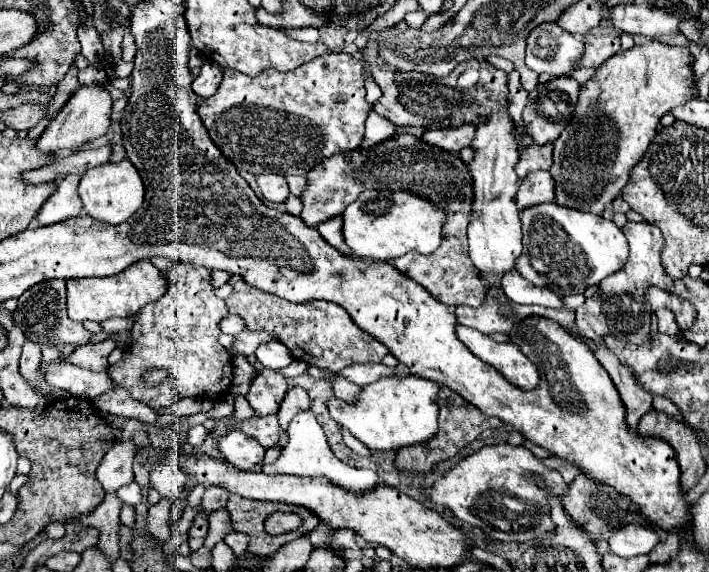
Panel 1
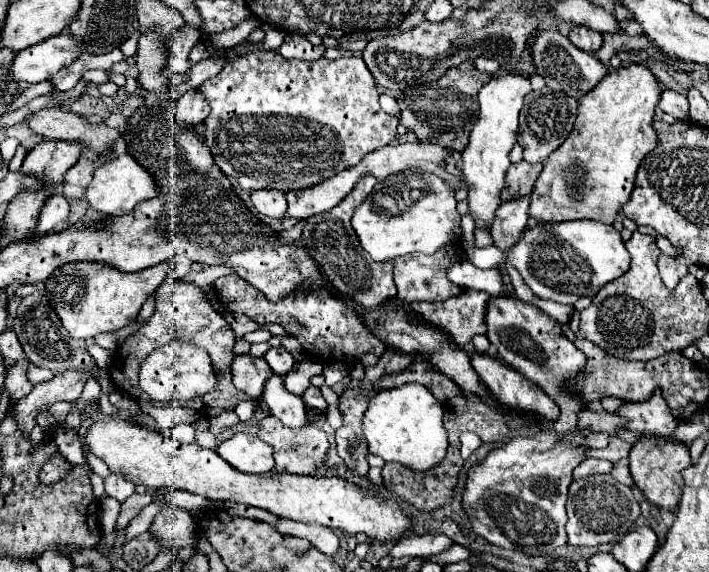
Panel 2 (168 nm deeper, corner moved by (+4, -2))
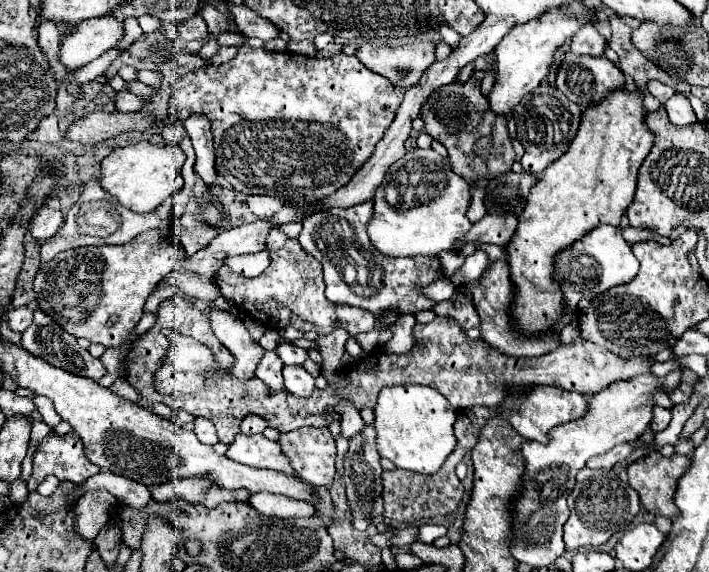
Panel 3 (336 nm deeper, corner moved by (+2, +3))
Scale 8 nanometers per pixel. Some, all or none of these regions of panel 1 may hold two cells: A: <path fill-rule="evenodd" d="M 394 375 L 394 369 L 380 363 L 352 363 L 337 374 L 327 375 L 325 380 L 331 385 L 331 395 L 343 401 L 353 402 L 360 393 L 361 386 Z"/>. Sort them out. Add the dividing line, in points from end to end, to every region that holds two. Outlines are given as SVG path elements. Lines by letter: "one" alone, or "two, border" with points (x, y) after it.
A: two, border (337, 374), (345, 376), (360, 386)

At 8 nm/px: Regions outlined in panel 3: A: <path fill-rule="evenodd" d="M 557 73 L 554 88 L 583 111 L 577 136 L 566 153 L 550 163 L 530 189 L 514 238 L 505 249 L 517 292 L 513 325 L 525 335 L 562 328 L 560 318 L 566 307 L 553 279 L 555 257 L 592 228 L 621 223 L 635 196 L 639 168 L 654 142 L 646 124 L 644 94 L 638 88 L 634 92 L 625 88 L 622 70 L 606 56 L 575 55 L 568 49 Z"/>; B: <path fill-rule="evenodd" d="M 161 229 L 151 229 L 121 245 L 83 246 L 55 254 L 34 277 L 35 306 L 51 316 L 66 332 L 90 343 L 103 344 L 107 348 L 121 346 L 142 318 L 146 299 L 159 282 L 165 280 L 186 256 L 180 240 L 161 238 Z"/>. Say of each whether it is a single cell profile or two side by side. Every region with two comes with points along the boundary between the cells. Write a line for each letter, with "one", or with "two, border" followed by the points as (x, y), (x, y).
A: two, border (624, 87), (611, 90), (599, 102), (583, 109)
B: one

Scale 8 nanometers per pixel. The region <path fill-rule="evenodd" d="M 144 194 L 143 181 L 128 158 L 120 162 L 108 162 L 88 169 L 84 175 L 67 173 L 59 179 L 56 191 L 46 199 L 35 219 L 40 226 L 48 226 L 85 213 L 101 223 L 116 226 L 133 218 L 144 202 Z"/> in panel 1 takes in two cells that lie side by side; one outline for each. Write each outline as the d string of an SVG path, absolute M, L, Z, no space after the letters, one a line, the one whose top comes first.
M126 158L120 162L108 162L100 167L88 169L81 175L77 194L83 205L83 212L101 223L119 225L140 209L144 202L144 184L132 162Z
M67 173L58 180L56 191L46 199L35 218L40 226L54 225L84 213L77 194L80 179L80 175Z

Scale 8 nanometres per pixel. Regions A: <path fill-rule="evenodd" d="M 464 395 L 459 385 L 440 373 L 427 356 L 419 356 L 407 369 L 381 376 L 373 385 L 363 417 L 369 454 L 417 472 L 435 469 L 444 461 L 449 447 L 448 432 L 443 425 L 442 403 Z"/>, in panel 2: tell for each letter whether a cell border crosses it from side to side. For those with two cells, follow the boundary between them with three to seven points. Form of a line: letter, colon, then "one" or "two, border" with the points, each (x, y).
A: two, border (372, 394), (379, 390), (399, 386), (404, 383), (419, 382), (442, 402)

